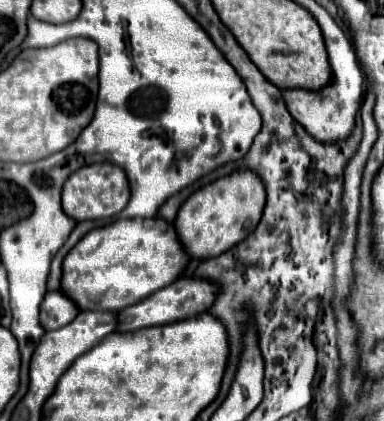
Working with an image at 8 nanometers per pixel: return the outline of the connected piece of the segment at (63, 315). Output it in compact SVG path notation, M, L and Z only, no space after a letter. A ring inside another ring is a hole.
M49 292L45 302L41 302L41 326L45 330L57 330L69 324L79 310L71 300L67 300L61 292Z

